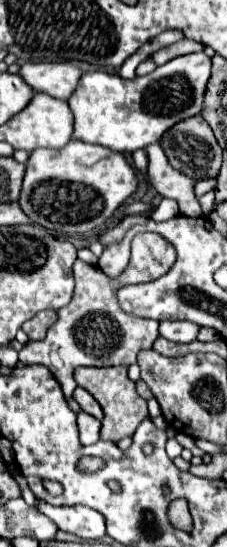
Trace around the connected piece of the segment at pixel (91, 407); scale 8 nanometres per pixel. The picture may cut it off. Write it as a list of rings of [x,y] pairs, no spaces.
[[[78,386],[78,388],[74,390],[74,400],[80,404],[80,408],[82,408],[86,414],[90,414],[90,416],[94,416],[94,418],[98,418],[98,420],[104,418],[100,404],[98,404],[98,402],[94,400],[94,396],[92,396],[90,392],[86,392],[84,388]]]

